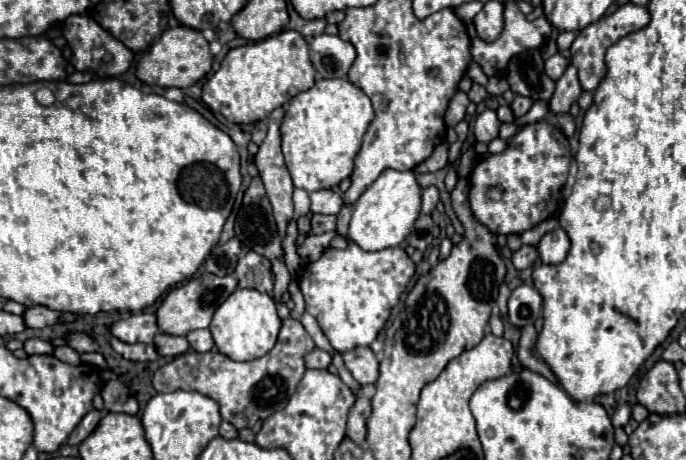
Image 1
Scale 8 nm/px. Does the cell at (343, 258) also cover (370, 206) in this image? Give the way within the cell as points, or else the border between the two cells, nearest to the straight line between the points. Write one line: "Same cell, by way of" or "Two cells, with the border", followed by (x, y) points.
Two cells, with the border (349, 240), (354, 241), (354, 243), (357, 243), (364, 251), (369, 252), (382, 251), (382, 249), (389, 249), (390, 247), (401, 246)

